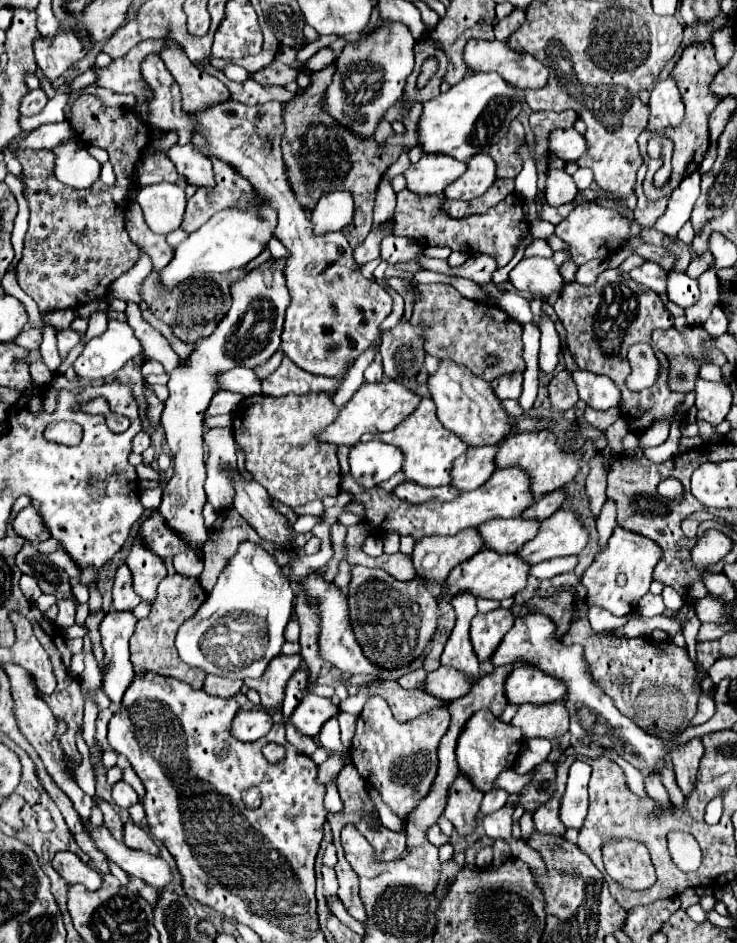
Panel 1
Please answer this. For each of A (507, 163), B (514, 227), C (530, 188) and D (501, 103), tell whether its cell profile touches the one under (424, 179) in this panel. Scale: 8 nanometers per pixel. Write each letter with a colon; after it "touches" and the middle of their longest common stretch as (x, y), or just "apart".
A: apart
B: touches (423, 194)
C: apart
D: touches (448, 156)

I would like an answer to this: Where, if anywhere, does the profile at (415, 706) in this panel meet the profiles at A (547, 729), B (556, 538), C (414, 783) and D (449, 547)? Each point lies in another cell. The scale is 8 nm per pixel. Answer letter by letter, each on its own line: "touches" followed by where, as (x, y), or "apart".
A: apart
B: apart
C: touches (409, 720)
D: apart

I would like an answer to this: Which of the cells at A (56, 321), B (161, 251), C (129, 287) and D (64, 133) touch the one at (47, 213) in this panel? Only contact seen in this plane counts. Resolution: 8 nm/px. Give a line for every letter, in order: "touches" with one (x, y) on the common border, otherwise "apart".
A: touches (62, 309)
B: touches (127, 230)
C: touches (123, 272)
D: touches (36, 149)

